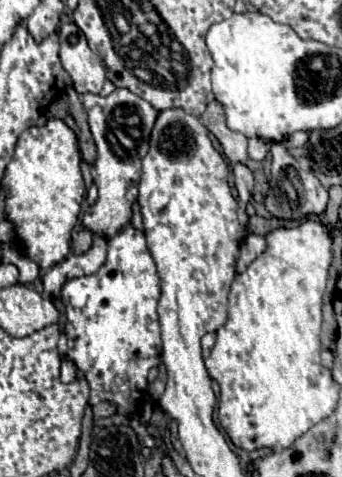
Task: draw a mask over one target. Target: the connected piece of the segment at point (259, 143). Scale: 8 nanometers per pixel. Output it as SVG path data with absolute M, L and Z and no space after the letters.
M250 139L248 141L248 155L254 161L262 161L270 149L270 143L264 139Z

